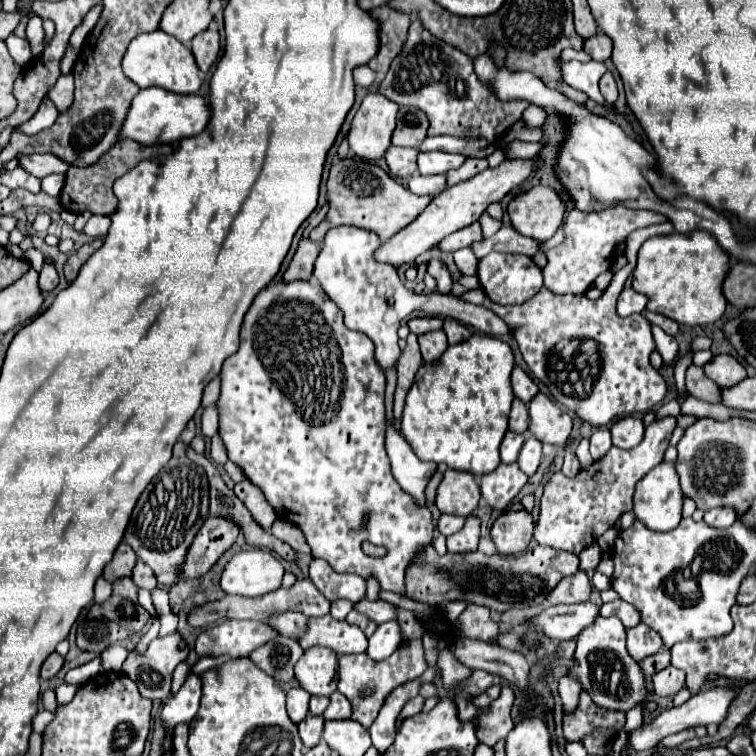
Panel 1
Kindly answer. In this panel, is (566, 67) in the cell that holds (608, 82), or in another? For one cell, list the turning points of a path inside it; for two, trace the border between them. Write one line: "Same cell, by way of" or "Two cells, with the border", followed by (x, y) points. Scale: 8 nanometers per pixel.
Two cells, with the border (608, 72), (605, 72), (605, 74), (603, 74), (603, 77), (600, 80), (600, 89), (603, 98), (605, 98), (605, 100), (608, 103), (614, 104)

